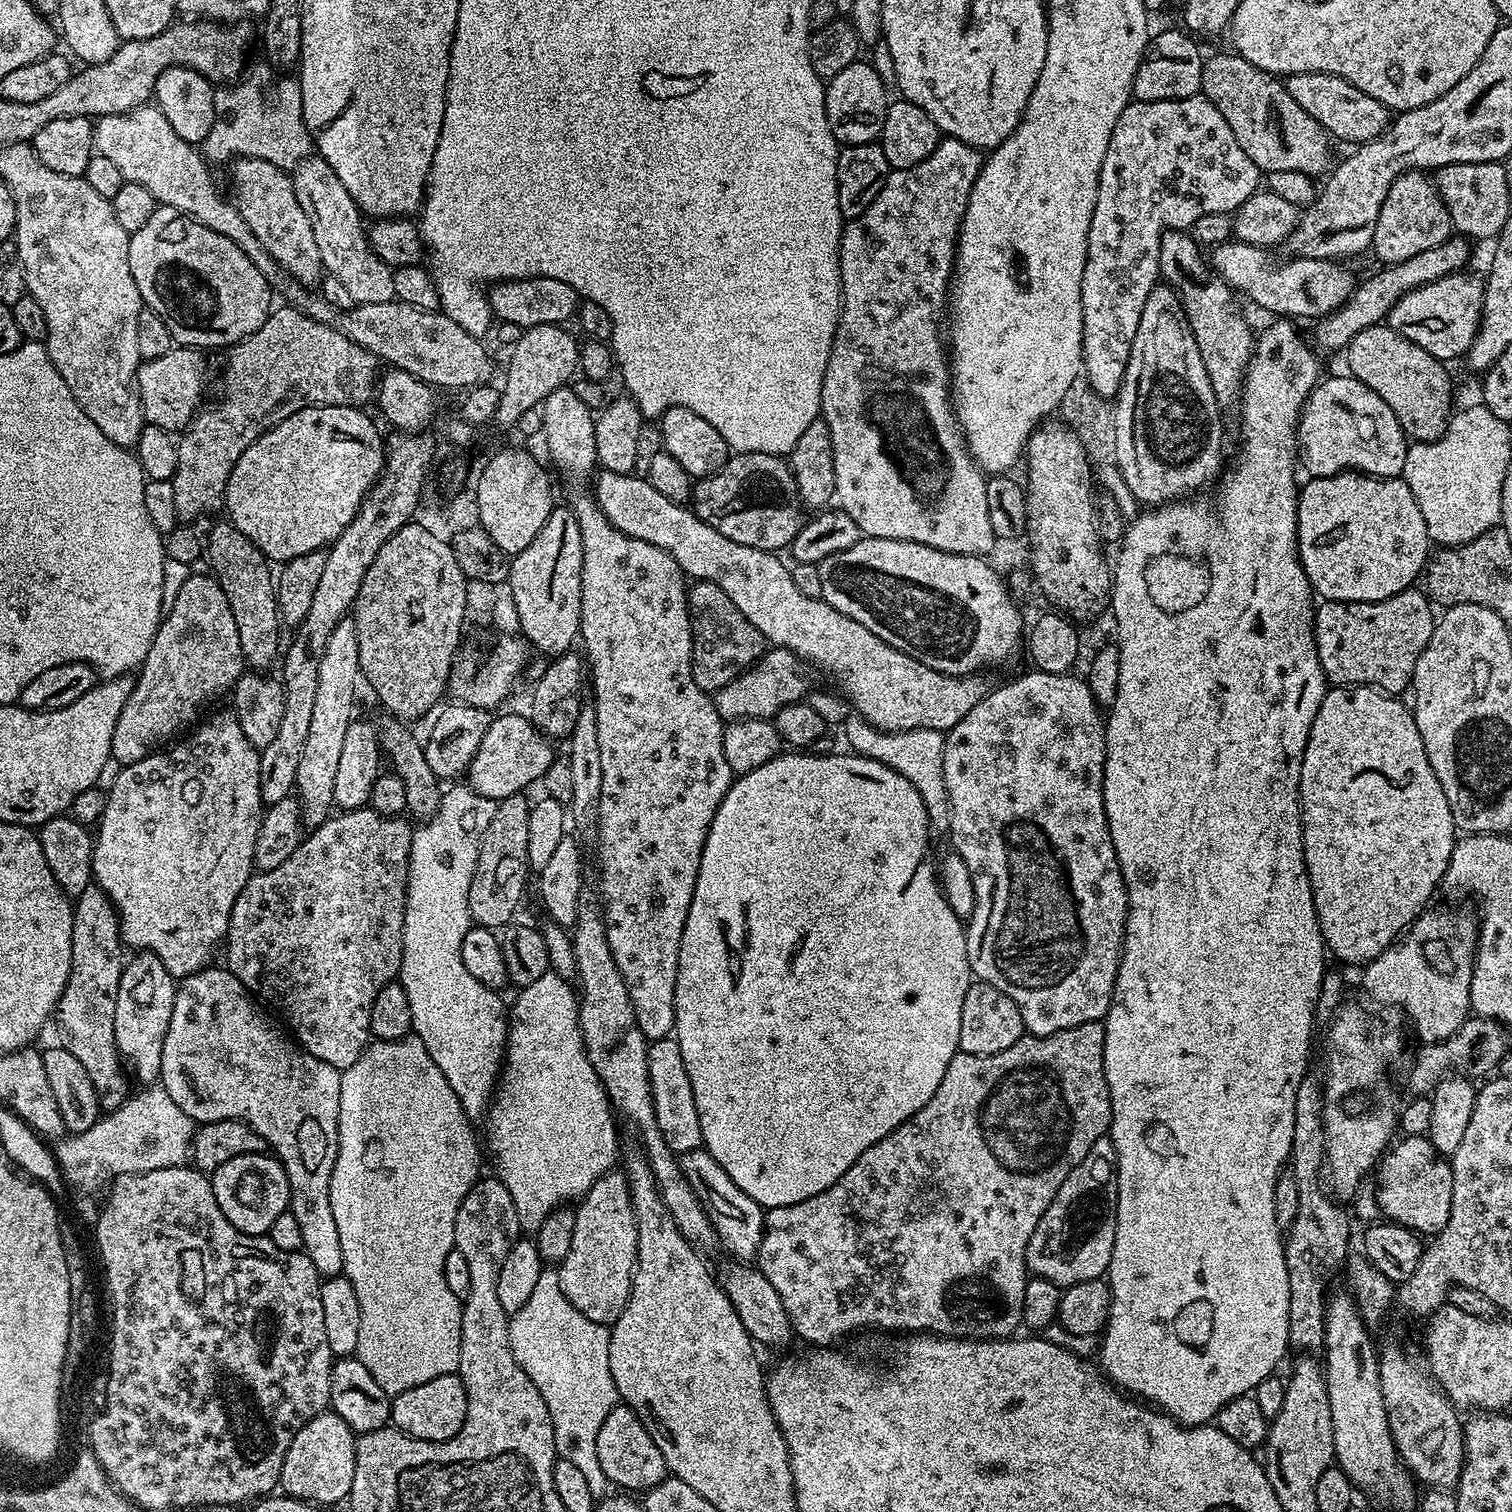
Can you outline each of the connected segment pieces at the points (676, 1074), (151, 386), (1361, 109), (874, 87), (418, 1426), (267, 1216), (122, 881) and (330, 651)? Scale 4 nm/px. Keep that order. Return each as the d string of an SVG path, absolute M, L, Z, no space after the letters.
M664 1036L649 1043L648 1069L654 1118L658 1122L658 1130L662 1130L662 1138L666 1138L666 1144L674 1153L693 1152L704 1143L702 1122L698 1122L698 1106L694 1106L694 1090L690 1086L690 1074L686 1074L686 1062L682 1062L682 1050L678 1050L675 1038Z
M173 346L169 352L162 354L162 358L141 363L136 370L134 383L147 423L173 434L192 423L193 416L201 407L200 399L204 396L204 375L208 372L204 356L205 353L198 348Z
M1307 72L1306 74L1294 74L1287 77L1286 83L1290 98L1294 98L1294 102L1298 102L1298 106L1302 106L1302 110L1306 110L1310 114L1310 118L1314 118L1320 123L1329 137L1336 139L1337 136L1338 139L1352 144L1348 146L1365 144L1367 140L1376 139L1377 136L1380 136L1388 129L1390 123L1390 110L1388 107L1382 102L1370 98L1370 94L1358 90L1358 86L1346 82L1340 76L1326 74L1325 72Z
M857 62L846 66L842 74L834 74L824 89L826 118L830 122L833 141L841 145L870 144L879 137L890 103L889 89L873 70L871 63Z
M456 1374L430 1378L430 1382L422 1382L422 1386L410 1386L410 1390L402 1390L392 1397L391 1427L407 1436L413 1436L425 1445L456 1440L464 1432L467 1417L468 1395L464 1389L464 1381Z
M242 1153L240 1157L231 1158L222 1163L211 1173L214 1198L226 1214L229 1222L240 1232L251 1236L262 1236L274 1226L274 1218L278 1214L289 1211L288 1195L290 1186L286 1178L286 1170L275 1155L258 1153Z
M225 710L212 716L193 736L185 735L181 744L173 743L169 752L157 750L151 756L142 758L133 764L125 764L120 773L112 780L112 789L108 792L108 801L104 804L104 817L100 820L100 829L94 832L92 849L92 879L95 887L108 895L108 900L116 908L120 917L120 939L132 950L152 952L160 959L162 966L174 978L183 978L200 972L213 963L212 955L216 947L225 943L228 935L230 914L234 910L234 902L238 894L246 886L248 879L254 875L254 842L258 838L262 801L260 798L260 752L242 734L242 726L231 711Z
M352 618L340 620L334 626L318 667L318 690L315 691L314 710L311 713L310 730L307 731L306 746L303 747L302 758L299 759L295 795L302 809L302 820L309 829L323 824L333 811L332 795L334 794L334 774L338 771L338 758L342 755L342 742L346 739L346 730L350 730L354 713L352 707L356 704L356 680L360 676L360 659L358 658L358 630L356 621Z

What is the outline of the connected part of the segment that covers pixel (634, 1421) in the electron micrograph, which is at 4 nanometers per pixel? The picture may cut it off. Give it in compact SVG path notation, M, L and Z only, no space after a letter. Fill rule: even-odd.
M617 1406L610 1410L601 1430L598 1431L597 1450L602 1472L606 1474L609 1485L616 1487L617 1484L620 1487L617 1489L643 1494L669 1479L670 1473L666 1458L662 1458L662 1450L654 1446L654 1438L630 1407Z

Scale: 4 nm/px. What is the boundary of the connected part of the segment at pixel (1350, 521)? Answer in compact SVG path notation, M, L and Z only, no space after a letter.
M1351 470L1340 472L1336 476L1318 476L1307 481L1309 484L1299 489L1296 497L1296 549L1300 552L1300 564L1304 567L1304 573L1310 583L1312 583L1315 595L1330 600L1361 600L1362 602L1378 602L1390 598L1399 592L1405 592L1408 588L1417 583L1416 579L1421 579L1426 565L1430 560L1428 548L1430 541L1426 530L1426 518L1422 518L1422 510L1418 510L1418 502L1414 502L1414 494L1411 493L1410 486L1401 478L1373 478L1363 474L1357 474Z

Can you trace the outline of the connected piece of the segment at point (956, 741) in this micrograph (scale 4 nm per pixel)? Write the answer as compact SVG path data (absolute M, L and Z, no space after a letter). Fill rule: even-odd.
M1031 670L1025 676L1020 676L1017 680L1012 680L1009 684L1004 684L1001 688L993 687L988 695L962 718L952 728L949 728L944 737L945 754L943 755L943 769L945 770L946 791L949 794L949 810L951 815L946 820L946 825L952 831L951 847L970 866L970 874L974 882L974 914L972 919L966 924L966 950L968 951L968 961L972 967L972 975L976 980L986 982L990 986L998 986L1002 994L1007 994L1009 998L1014 998L1014 1006L1022 1014L1025 1033L1029 1036L1045 1036L1054 1034L1058 1030L1070 1030L1074 1026L1082 1026L1082 1022L1103 1021L1108 1014L1108 1007L1112 1005L1112 995L1114 994L1114 982L1118 978L1118 966L1120 965L1120 949L1124 947L1124 927L1128 917L1128 891L1122 878L1122 870L1118 866L1118 858L1114 850L1114 842L1110 838L1108 829L1108 819L1104 809L1104 725L1105 717L1102 715L1101 705L1097 704L1094 694L1090 694L1087 679L1076 674L1065 674L1063 672L1041 672Z

